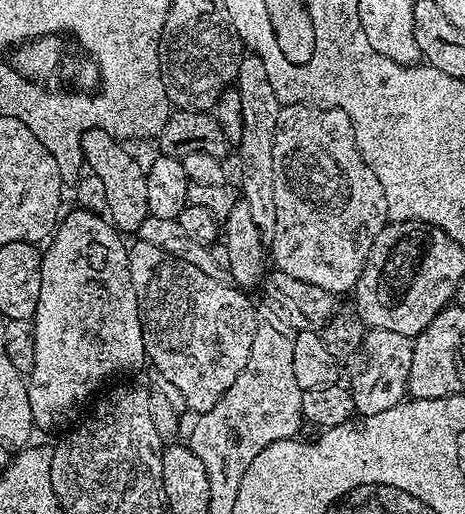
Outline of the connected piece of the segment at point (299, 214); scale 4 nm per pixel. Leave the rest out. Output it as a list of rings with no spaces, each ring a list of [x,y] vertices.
[[[301,102],[284,105],[279,111],[279,119],[277,120],[275,171],[277,172],[277,180],[275,181],[277,220],[273,231],[273,237],[275,237],[275,250],[273,246],[274,265],[289,276],[297,276],[297,280],[305,280],[305,284],[317,284],[317,288],[325,288],[330,294],[336,296],[342,296],[346,290],[347,293],[354,291],[355,286],[359,283],[359,277],[366,267],[367,258],[370,256],[377,236],[389,222],[387,197],[383,191],[383,185],[379,177],[373,172],[373,168],[369,168],[369,164],[363,158],[363,153],[359,151],[359,139],[355,136],[355,121],[344,110],[337,110],[329,106],[313,106]]]

